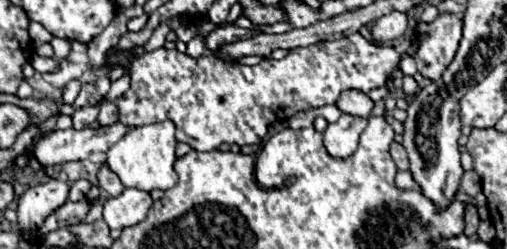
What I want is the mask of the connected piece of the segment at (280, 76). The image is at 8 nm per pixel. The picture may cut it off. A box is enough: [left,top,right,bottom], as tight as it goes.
[116,33,412,151]

